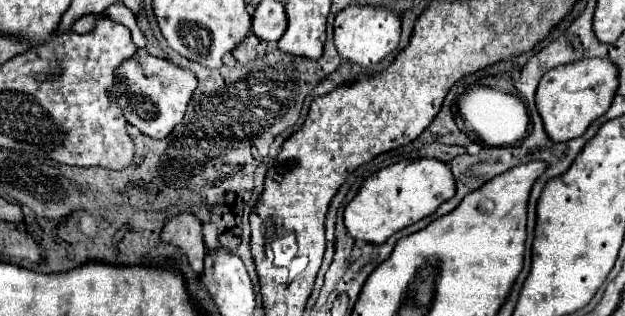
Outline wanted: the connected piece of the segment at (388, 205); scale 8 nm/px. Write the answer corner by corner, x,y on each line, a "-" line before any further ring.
404,159
404,161
398,161
394,165
388,165
386,169
378,171
376,175
368,177
364,181
358,195
350,201
350,205
344,211
344,223
346,223
348,233
356,241
362,239
362,241
380,245
388,237
392,237
396,231
428,217
430,213
434,213
438,209
438,205
448,201
450,197
454,197
454,193
456,193
456,181
454,181
454,175
452,175
450,167
444,161
440,161
440,159

